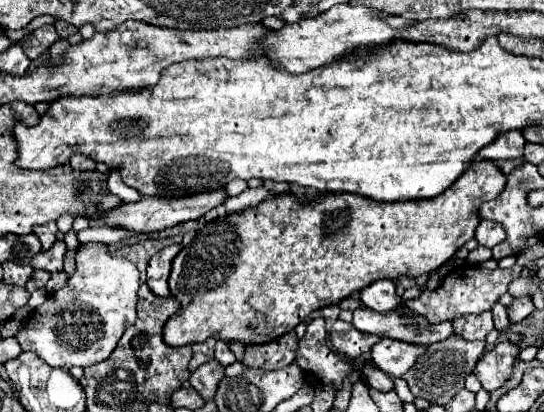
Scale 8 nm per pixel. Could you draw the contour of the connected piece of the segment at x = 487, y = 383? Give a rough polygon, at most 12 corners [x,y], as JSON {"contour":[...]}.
{"contour":[[501,341],[473,371],[487,391],[511,377],[519,347]]}

